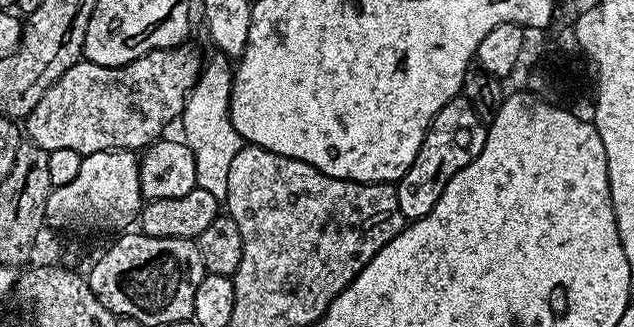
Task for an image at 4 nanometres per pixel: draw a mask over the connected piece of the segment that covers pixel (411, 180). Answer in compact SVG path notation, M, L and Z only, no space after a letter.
M462 94L453 97L433 118L425 138L421 142L421 150L417 150L417 158L413 158L413 166L395 184L397 206L401 206L404 221L414 222L427 216L433 206L441 198L447 183L473 158L481 154L485 146L488 125L481 118L477 118L477 110L469 106L469 102Z

